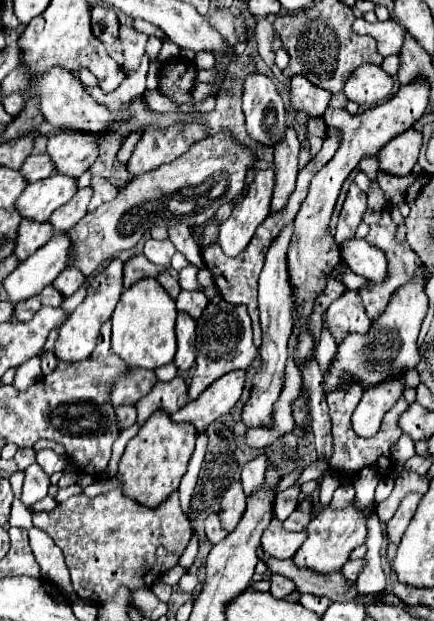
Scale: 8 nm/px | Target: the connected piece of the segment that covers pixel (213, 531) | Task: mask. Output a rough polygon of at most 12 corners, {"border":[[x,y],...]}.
{"border":[[217,513],[205,519],[205,535],[211,545],[229,535]]}

